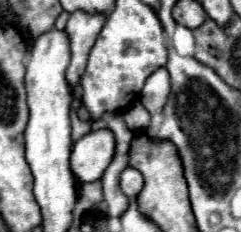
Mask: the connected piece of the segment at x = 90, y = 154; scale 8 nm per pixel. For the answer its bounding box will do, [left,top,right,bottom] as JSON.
[70,130,114,184]

